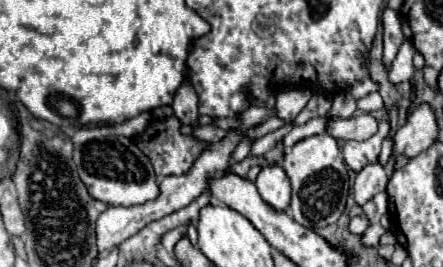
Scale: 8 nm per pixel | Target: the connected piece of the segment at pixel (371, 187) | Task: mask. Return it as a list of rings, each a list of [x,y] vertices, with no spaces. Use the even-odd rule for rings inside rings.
[[[369,162],[361,172],[357,172],[355,184],[353,184],[353,194],[355,194],[355,202],[359,206],[363,206],[367,200],[371,200],[371,196],[375,196],[377,192],[383,192],[387,188],[387,172],[385,168],[377,162]]]

